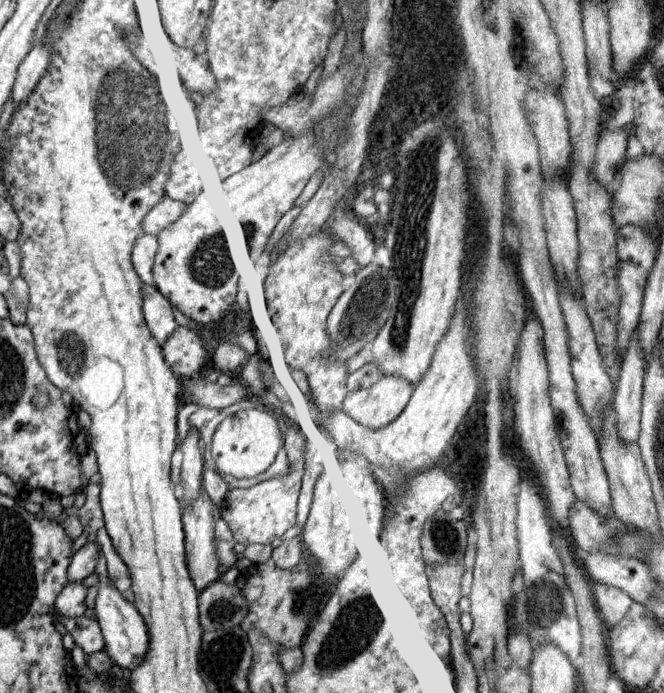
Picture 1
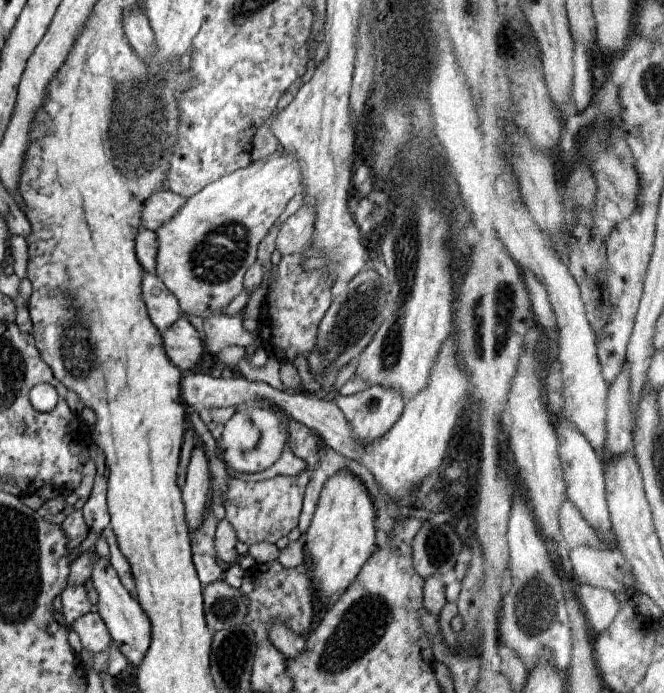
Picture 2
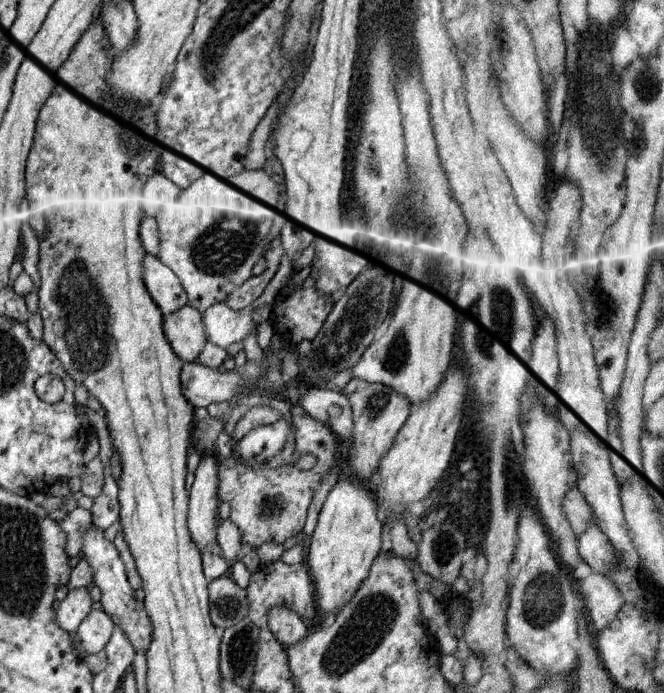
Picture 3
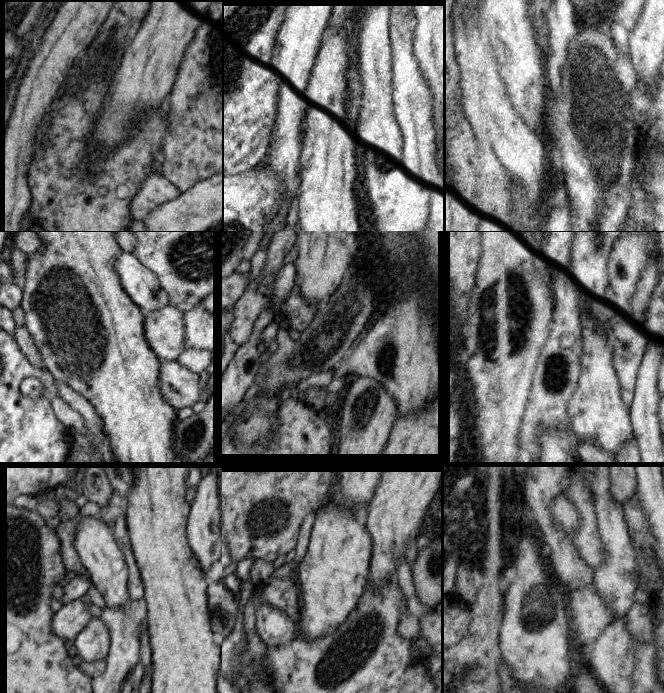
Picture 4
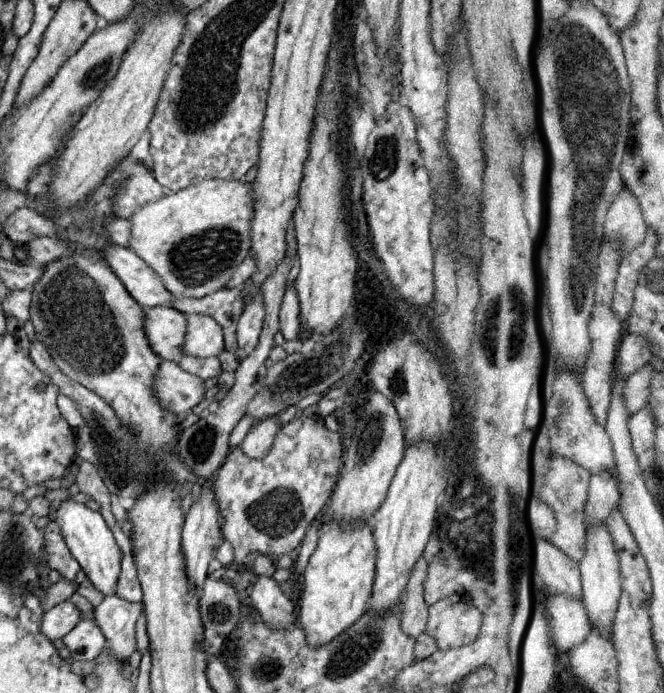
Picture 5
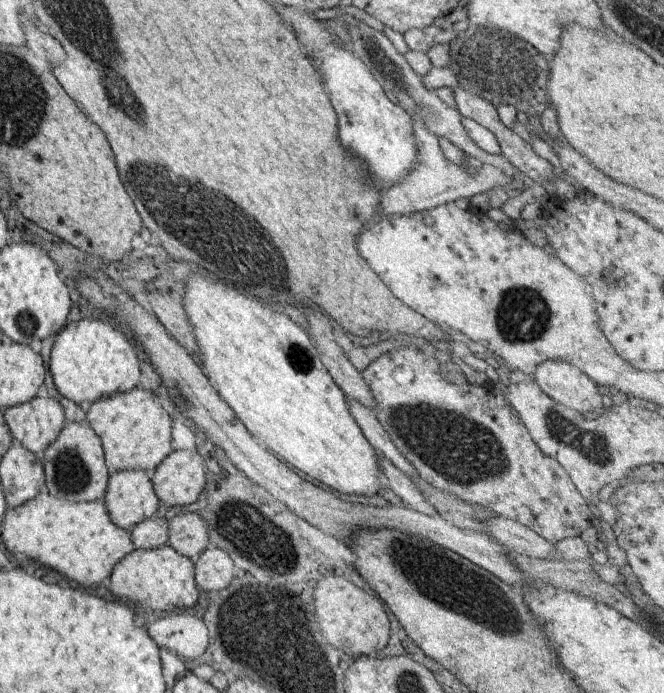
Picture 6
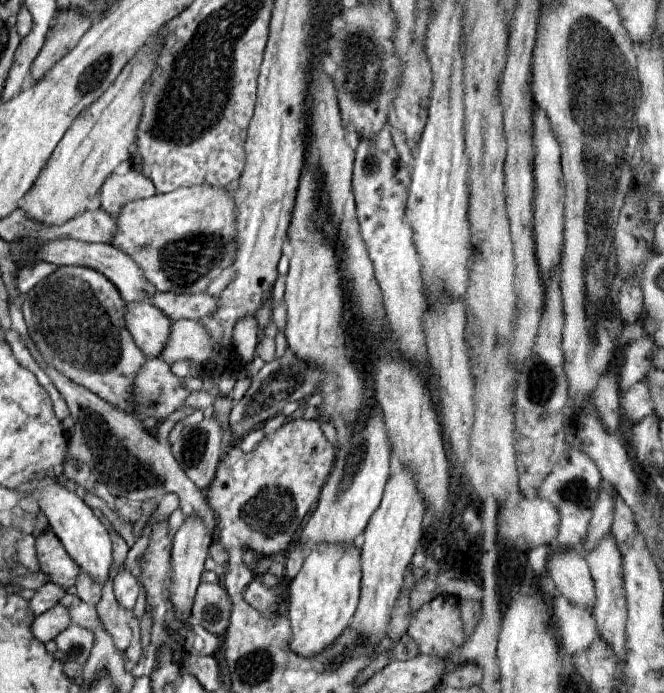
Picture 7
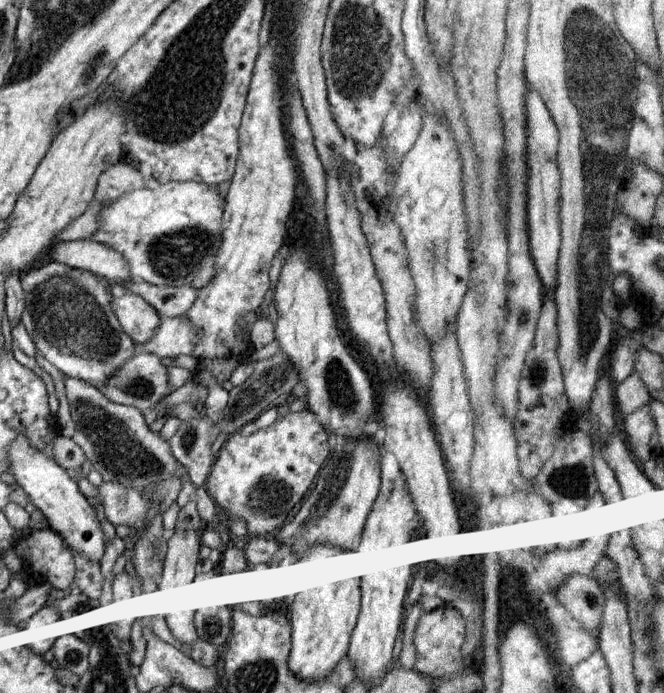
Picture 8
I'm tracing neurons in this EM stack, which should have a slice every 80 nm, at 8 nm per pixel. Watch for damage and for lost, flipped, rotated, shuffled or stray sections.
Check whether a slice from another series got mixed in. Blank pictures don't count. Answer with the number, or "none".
6

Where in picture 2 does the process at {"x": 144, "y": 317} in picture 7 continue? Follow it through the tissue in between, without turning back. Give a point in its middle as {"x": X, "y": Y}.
{"x": 184, "y": 347}

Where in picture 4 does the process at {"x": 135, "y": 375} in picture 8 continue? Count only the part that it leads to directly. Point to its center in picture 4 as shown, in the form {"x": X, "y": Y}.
{"x": 180, "y": 388}

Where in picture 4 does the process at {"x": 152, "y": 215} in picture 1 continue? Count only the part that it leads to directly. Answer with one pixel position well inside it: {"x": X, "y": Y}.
{"x": 157, "y": 191}

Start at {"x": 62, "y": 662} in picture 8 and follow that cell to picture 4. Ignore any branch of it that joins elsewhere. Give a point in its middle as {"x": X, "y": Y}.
{"x": 92, "y": 644}

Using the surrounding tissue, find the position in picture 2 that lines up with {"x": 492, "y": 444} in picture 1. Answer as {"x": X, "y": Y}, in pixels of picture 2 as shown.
{"x": 486, "y": 446}

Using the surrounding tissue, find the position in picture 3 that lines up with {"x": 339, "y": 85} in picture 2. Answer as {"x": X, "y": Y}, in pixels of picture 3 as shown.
{"x": 332, "y": 90}

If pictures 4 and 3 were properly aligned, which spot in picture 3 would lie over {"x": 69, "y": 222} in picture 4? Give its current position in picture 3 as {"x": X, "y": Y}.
{"x": 73, "y": 213}

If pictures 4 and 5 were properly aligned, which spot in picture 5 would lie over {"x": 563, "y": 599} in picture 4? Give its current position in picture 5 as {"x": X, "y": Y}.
{"x": 548, "y": 600}

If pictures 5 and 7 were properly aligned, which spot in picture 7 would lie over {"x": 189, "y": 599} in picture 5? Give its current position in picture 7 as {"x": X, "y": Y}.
{"x": 184, "y": 599}

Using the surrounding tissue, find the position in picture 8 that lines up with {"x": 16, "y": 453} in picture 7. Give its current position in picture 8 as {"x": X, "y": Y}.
{"x": 14, "y": 445}

